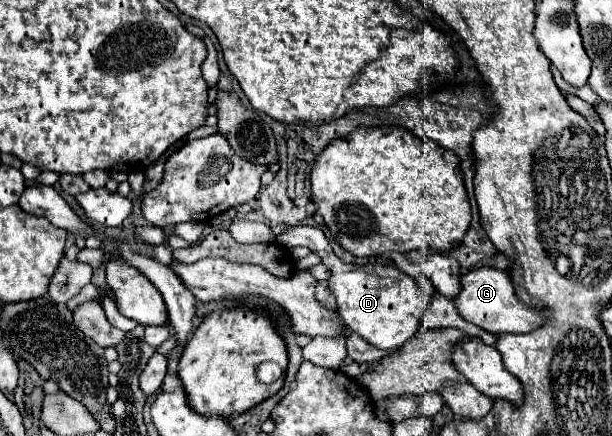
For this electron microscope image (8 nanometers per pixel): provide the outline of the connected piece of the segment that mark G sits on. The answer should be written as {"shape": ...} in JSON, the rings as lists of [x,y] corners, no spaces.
{"shape":[[[479,267],[461,277],[461,293],[455,297],[455,307],[459,313],[489,333],[527,333],[541,327],[547,321],[547,311],[525,305],[513,289],[513,279],[507,271],[493,267]]]}

